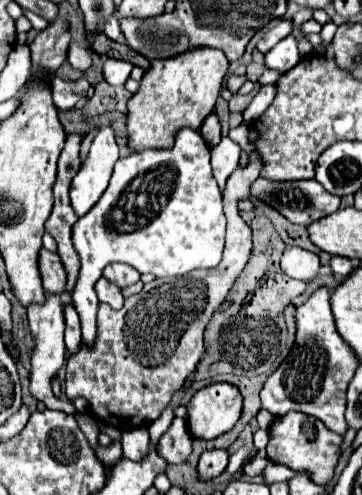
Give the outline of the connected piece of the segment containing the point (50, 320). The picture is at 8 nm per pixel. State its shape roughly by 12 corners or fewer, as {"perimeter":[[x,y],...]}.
{"perimeter":[[46,292],[28,306],[34,336],[30,390],[46,408],[76,414],[56,398],[52,376],[64,366],[64,302]]}

